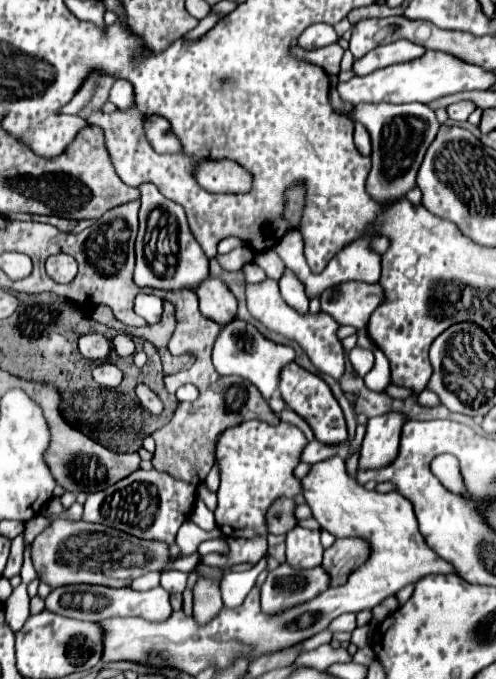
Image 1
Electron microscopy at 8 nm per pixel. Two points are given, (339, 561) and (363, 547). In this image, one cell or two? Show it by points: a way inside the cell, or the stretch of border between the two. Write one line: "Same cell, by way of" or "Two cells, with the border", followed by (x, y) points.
Same cell, by way of (351, 553)

